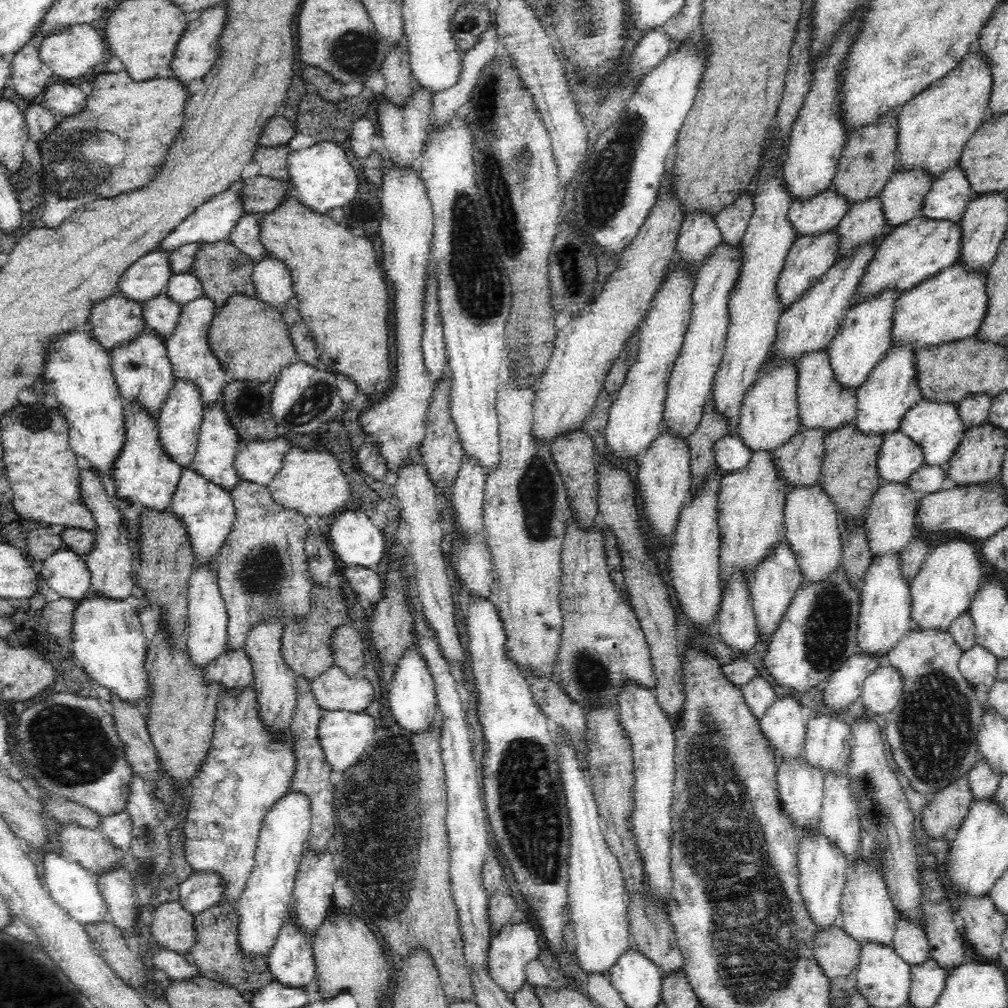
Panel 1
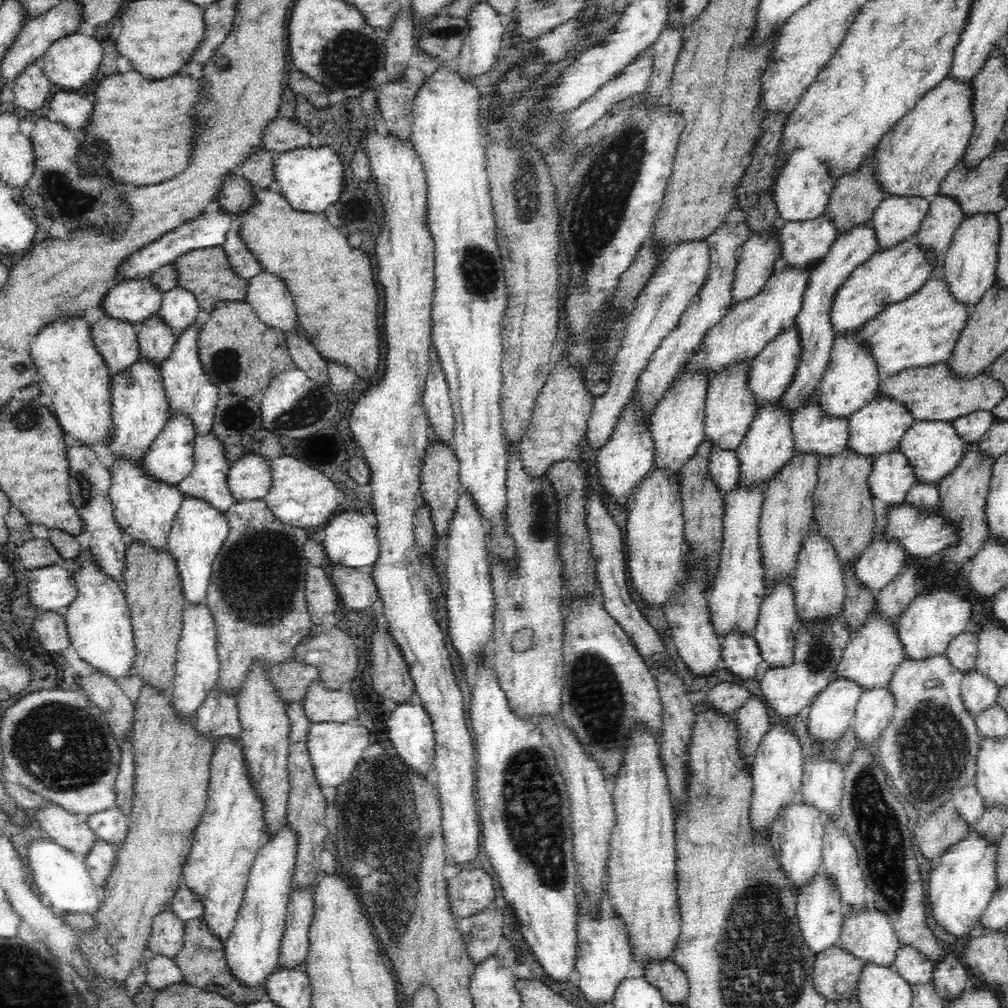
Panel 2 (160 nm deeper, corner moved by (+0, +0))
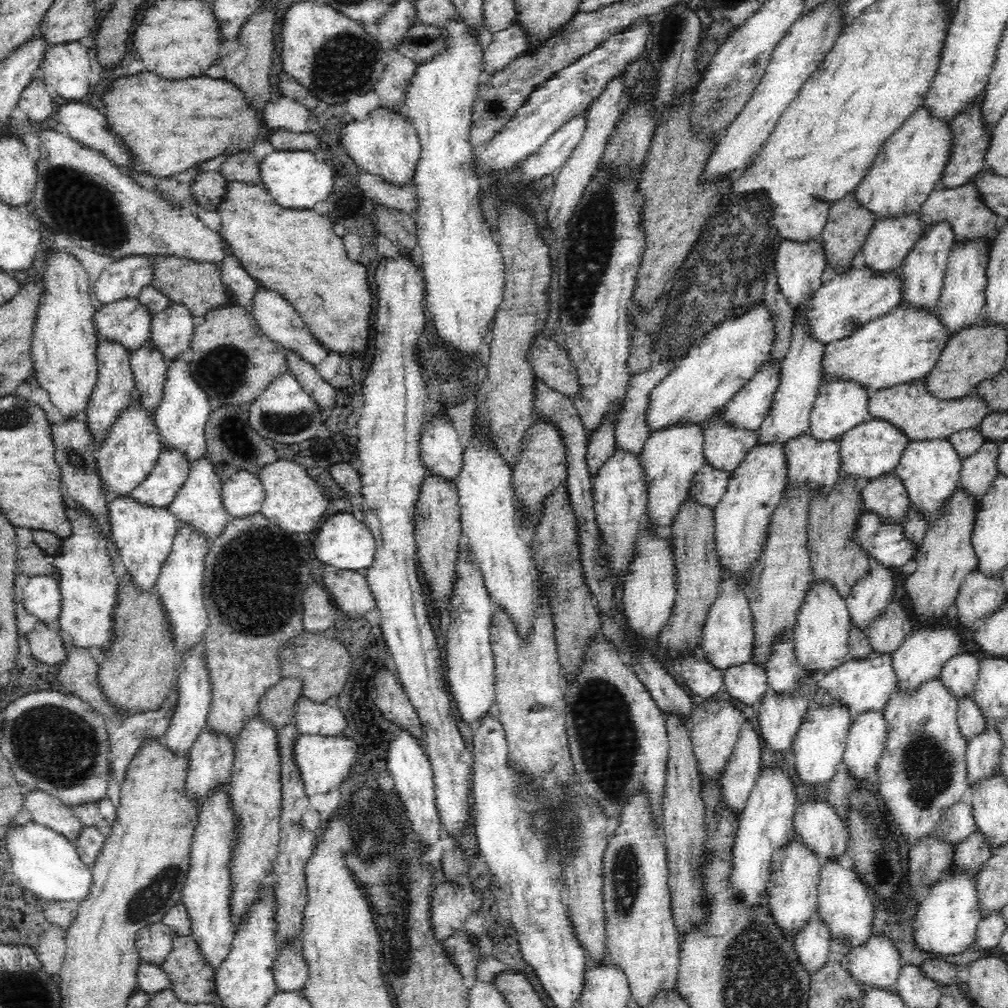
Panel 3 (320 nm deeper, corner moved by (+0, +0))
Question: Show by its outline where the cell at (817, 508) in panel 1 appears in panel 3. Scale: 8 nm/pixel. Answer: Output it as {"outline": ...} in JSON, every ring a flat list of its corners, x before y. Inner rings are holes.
{"outline":[[816,579,809,583,803,601,798,607,795,626,792,630,796,658,800,661,800,666,806,670,824,674,848,659,847,644,850,623,846,597,840,594,838,587,830,579]]}

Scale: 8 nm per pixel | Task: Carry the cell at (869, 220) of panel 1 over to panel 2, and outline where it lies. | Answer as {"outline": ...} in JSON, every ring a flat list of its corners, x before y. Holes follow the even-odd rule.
{"outline":[[871,220,856,223,848,229,839,231,836,240,829,246,828,252,814,266,810,287,806,290,801,312,796,318,803,343,802,362,796,368,794,382,780,397,784,406,787,406,793,414,796,414,796,409,801,405,801,402,804,402,804,398,817,388,823,370,826,368,832,344,838,336,832,327,831,311,840,286,847,282,852,271,864,264,877,251,878,246,878,235,876,235,874,223]]}

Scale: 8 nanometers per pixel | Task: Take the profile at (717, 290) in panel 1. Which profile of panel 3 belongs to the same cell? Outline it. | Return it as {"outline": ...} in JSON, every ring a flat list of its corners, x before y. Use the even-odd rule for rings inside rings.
{"outline":[[676,422,650,431,641,459,648,478,646,516,652,525,670,525,680,503,688,496,694,474,705,463,704,425,701,422]]}

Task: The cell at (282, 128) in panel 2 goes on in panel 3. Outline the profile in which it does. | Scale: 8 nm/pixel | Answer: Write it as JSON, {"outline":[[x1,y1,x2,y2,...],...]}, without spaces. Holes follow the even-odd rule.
{"outline":[[149,71,137,72,132,76,122,76,110,84,110,88,102,94,102,109,109,129,116,132,130,154,129,168,136,173,156,176,157,179,174,177,181,172,190,170,200,160,214,158,224,150,241,148,242,144,268,139,270,144,279,151,308,150,315,152,319,147,319,136,312,131,294,132,286,128,270,130,262,123,263,117,259,116,251,106,244,102,240,90,230,82,206,76,182,78,182,80,164,80]]}

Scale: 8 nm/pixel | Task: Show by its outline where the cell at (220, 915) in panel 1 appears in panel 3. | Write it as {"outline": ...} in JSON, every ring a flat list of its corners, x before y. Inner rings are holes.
{"outline":[[192,933,175,935,174,948,162,962,162,968,170,975,170,989,175,990,181,999,188,1002,222,1003,222,997,216,991,216,970,202,954,202,947]]}

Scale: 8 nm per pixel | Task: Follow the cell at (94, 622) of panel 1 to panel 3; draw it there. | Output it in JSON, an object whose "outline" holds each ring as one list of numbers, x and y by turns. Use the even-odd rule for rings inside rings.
{"outline":[[66,500,72,536,62,540,62,550,55,556,54,566,60,575,62,610,57,617,67,643,77,649,98,648,108,652,115,642,115,610,118,604,118,576,112,569,107,540,87,510]]}

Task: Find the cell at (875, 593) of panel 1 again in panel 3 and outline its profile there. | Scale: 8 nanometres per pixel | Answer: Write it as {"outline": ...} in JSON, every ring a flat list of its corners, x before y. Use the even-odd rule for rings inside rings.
{"outline":[[872,649,863,657,849,657,822,674,812,705,818,706,834,702,836,699,844,699,846,705,850,705,853,721,856,720,860,711,866,709,884,710,890,695,896,689,896,684,898,684,898,673,894,669,892,655,888,651]]}

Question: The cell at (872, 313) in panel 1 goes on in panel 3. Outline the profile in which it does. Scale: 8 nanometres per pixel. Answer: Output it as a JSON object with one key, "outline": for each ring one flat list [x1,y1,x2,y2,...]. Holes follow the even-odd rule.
{"outline":[[840,375,828,377,820,385,814,409,811,411,809,429,819,439,840,439,852,426,860,425,871,417,869,412,869,389,860,381,848,380]]}

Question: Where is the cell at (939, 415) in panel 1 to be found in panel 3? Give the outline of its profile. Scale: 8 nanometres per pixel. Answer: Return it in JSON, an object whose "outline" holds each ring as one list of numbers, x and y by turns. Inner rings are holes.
{"outline":[[949,437,909,440,904,447,895,471,906,485,910,504,914,503,918,509,922,509,926,521,933,521,939,517,939,508,958,486,961,460,962,457,956,451,956,447,952,445]]}

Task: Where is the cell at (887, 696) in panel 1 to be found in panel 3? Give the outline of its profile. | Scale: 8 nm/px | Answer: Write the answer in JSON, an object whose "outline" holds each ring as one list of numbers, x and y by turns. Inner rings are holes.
{"outline":[[866,709,857,714,856,720,852,721,847,734,847,748,843,755,842,766,848,767,848,773,854,777,858,785,862,785,871,773,878,770,878,764,882,751,885,748,888,723,884,710]]}

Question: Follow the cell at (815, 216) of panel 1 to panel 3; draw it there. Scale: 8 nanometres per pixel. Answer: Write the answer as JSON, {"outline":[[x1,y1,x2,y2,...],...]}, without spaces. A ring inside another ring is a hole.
{"outline":[[821,237,807,238,804,241,782,239,775,259,781,294,792,308,806,302,821,288,822,273,827,265,824,239]]}

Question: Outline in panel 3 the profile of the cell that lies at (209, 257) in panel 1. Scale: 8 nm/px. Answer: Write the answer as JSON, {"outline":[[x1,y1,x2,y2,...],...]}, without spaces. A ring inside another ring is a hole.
{"outline":[[156,255,154,260,157,265,155,278,151,283,158,289,168,294,171,303,183,303,194,316,204,316,212,309,229,305,231,295,222,283,221,266,216,261,196,261,193,258,176,255]]}

